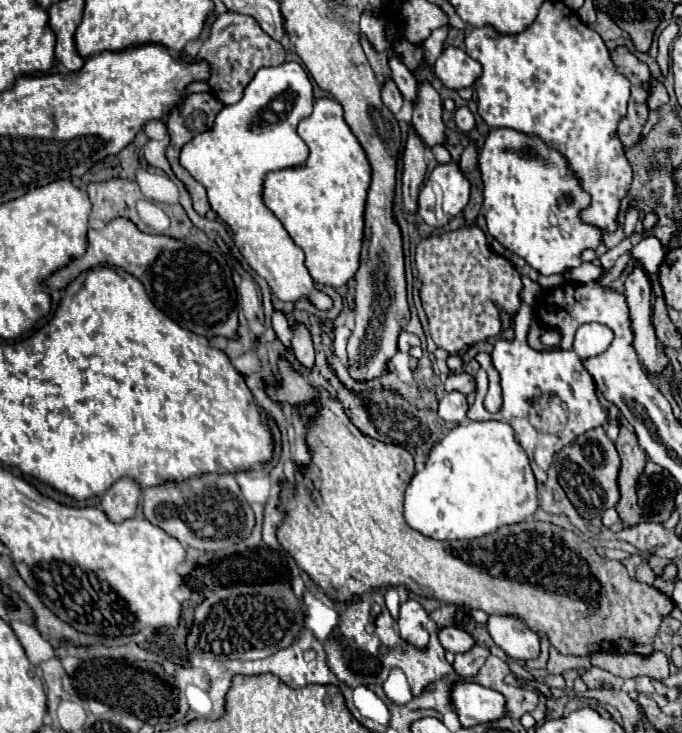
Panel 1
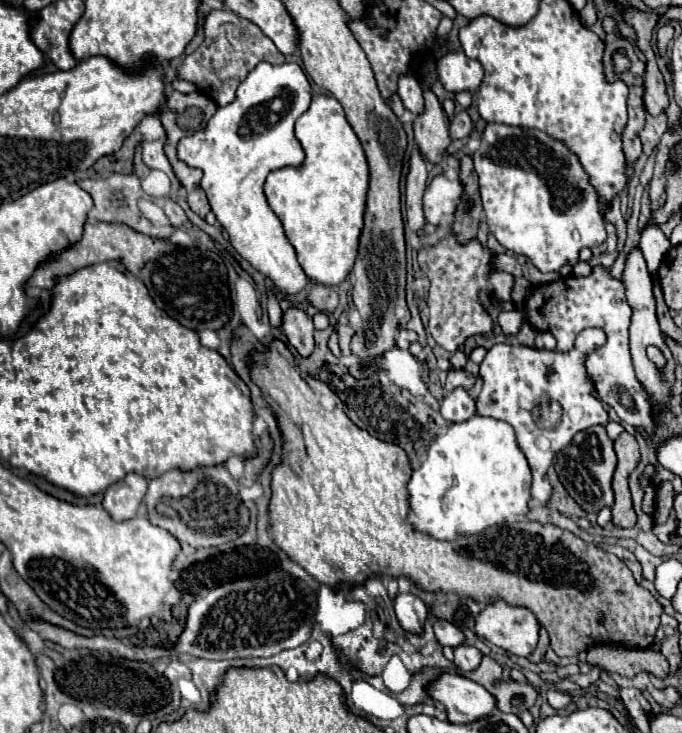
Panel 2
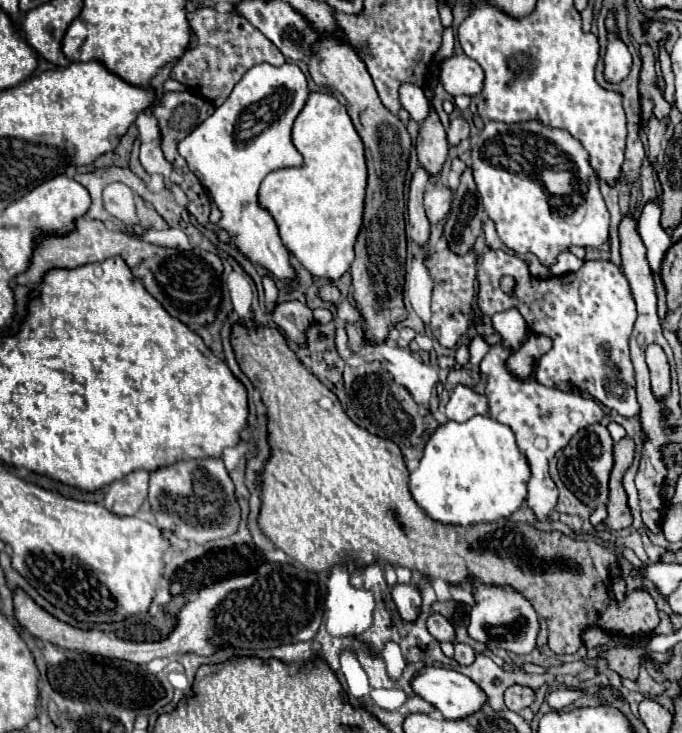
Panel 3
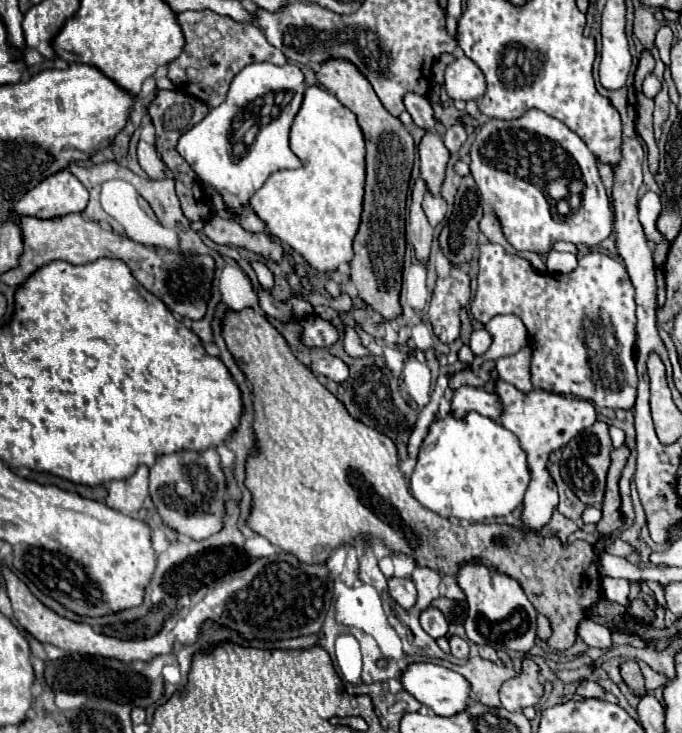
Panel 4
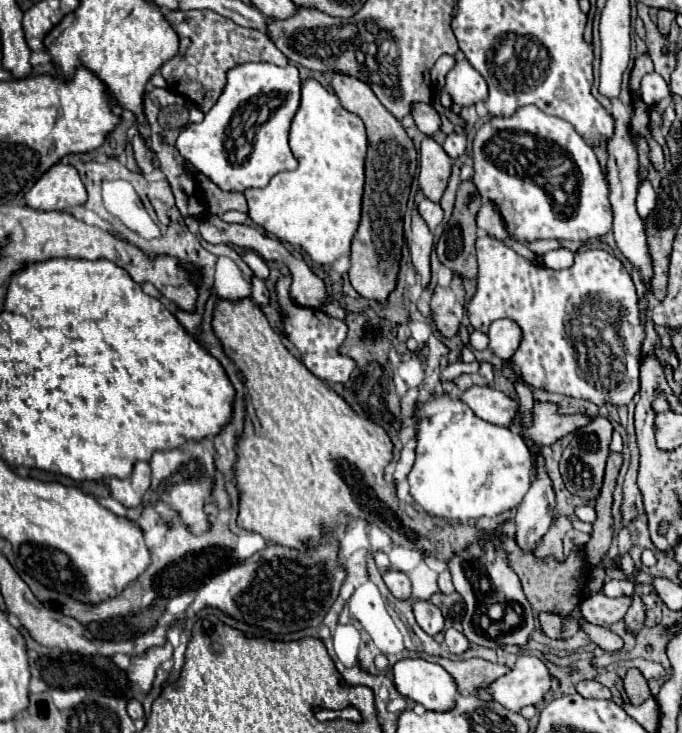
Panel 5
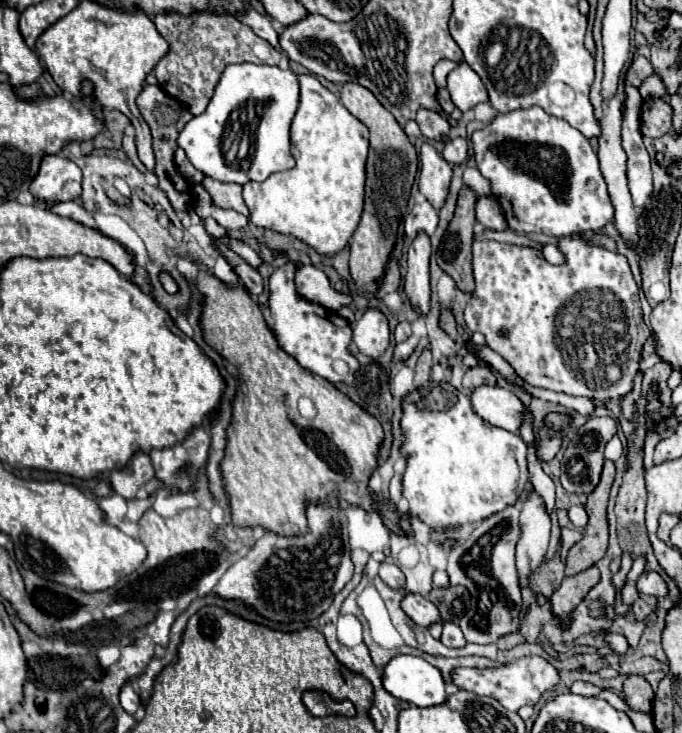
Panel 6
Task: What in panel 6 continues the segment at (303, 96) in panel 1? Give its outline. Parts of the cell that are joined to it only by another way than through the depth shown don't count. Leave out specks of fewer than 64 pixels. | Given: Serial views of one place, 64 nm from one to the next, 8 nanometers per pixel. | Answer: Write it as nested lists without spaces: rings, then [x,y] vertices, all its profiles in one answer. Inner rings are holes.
[[[232,64],[224,70],[222,78],[220,78],[220,84],[212,96],[212,102],[210,106],[206,108],[204,114],[192,118],[184,130],[180,132],[178,136],[178,146],[186,152],[188,160],[200,170],[204,172],[206,176],[214,178],[214,180],[220,180],[220,182],[236,182],[236,184],[246,184],[246,182],[264,182],[268,176],[272,176],[274,172],[282,172],[282,170],[290,170],[294,168],[294,158],[290,154],[290,122],[296,114],[296,108],[298,108],[298,76],[288,68],[288,70],[280,70],[278,66],[268,66],[268,64]]]

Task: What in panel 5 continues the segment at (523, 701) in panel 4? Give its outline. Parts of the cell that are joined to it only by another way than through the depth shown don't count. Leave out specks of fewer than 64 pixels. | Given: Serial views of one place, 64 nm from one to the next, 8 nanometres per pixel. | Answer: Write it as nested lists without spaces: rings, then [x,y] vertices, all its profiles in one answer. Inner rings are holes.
[[[520,656],[516,666],[492,684],[492,696],[510,712],[520,712],[524,706],[536,706],[550,690],[548,668],[534,656]]]

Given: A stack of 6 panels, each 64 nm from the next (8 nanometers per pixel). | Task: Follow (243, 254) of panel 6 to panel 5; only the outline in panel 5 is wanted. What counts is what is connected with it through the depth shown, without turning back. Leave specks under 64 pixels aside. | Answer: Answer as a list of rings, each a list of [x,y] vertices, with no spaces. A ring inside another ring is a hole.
[[[248,250],[244,256],[244,262],[252,268],[252,272],[254,272],[254,276],[256,278],[260,278],[260,280],[268,280],[268,276],[270,276],[270,270],[268,270],[268,266],[266,266],[266,262],[256,254],[256,252],[252,252],[252,250]]]

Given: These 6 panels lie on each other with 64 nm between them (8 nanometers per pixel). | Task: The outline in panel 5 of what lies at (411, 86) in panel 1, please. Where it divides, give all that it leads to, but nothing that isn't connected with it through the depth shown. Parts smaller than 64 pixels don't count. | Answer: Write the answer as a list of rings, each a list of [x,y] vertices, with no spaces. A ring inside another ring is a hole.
[[[414,102],[414,104],[412,104],[412,118],[414,118],[416,126],[418,126],[426,136],[432,136],[434,132],[440,130],[440,116],[438,116],[438,112],[436,112],[430,104]]]

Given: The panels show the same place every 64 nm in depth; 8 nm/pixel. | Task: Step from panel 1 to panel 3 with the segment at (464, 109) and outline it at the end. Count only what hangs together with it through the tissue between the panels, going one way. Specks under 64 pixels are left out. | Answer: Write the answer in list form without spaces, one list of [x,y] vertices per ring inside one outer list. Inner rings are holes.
[[[458,116],[458,118],[454,118],[452,122],[450,122],[450,126],[448,126],[448,142],[450,142],[450,146],[456,146],[460,140],[466,140],[468,138],[468,134],[470,134],[470,124],[468,124],[468,120],[464,120],[462,116]]]

